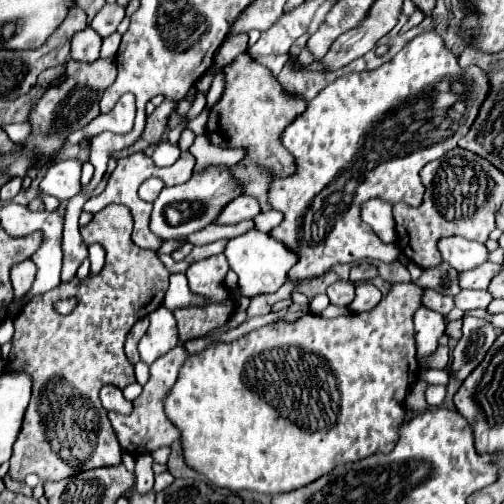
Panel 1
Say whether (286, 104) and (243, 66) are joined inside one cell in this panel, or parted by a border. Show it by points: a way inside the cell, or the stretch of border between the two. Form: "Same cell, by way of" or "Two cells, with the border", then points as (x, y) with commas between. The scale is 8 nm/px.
Same cell, by way of (279, 101), (262, 92)

